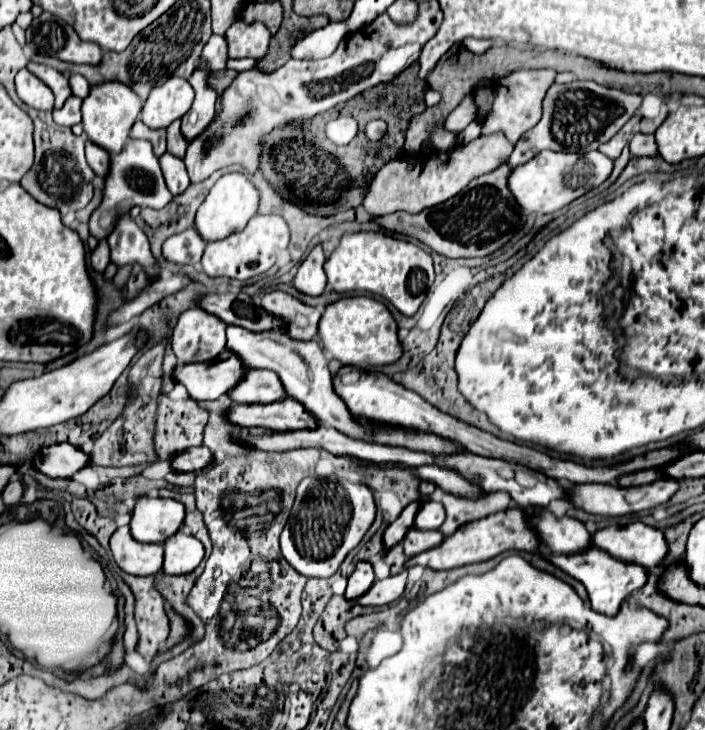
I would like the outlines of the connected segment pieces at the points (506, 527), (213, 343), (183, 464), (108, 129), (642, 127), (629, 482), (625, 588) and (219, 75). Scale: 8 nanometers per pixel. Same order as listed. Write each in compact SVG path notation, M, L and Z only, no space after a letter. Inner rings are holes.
M509 508L505 512L497 512L493 516L485 516L481 520L473 520L469 524L463 524L451 536L447 536L439 546L409 558L405 562L405 568L421 564L421 566L427 566L427 568L433 568L433 570L451 570L451 568L457 568L457 566L489 560L489 558L493 558L493 556L497 556L505 550L527 550L527 552L539 550L539 538L533 532L533 528L529 528L527 516L521 508Z
M193 306L185 310L171 336L173 352L181 362L209 362L225 350L225 324L217 316Z
M207 446L189 448L185 452L177 452L177 456L171 458L171 470L173 472L199 472L207 464L211 464L213 454Z
M105 82L91 88L91 94L83 100L83 130L89 136L89 142L105 148L107 152L121 152L129 138L129 130L135 124L143 102L139 96L121 82Z
M663 104L663 106L661 106L661 112L659 112L657 118L653 118L653 120L643 118L643 120L641 120L641 124L639 124L639 132L641 132L641 134L653 134L653 132L665 122L667 116L669 116L669 110L667 110L667 106Z
M651 468L651 470L639 470L639 472L633 472L633 474L621 476L621 478L617 480L617 486L625 486L625 488L629 488L629 486L641 486L641 484L655 482L655 480L659 480L661 476L663 476L663 474L661 474L659 470L655 470L655 468Z
M589 546L577 554L543 554L541 552L541 556L545 556L551 564L561 568L569 576L573 576L575 580L579 580L589 592L589 600L591 600L593 610L597 610L601 614L609 614L609 616L617 614L621 602L627 600L635 588L641 588L647 582L645 568L641 568L639 564L625 564L625 562L609 556L607 552L601 552L597 546ZM605 604L609 604L607 610L605 610Z
M221 70L221 72L211 72L209 74L209 86L217 92L217 112L221 110L221 92L231 84L231 70Z

